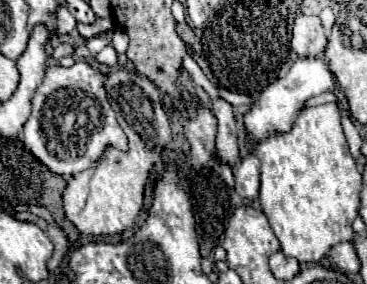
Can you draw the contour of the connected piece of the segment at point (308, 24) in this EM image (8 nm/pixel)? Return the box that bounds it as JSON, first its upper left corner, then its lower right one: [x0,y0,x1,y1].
[292,16,326,56]

